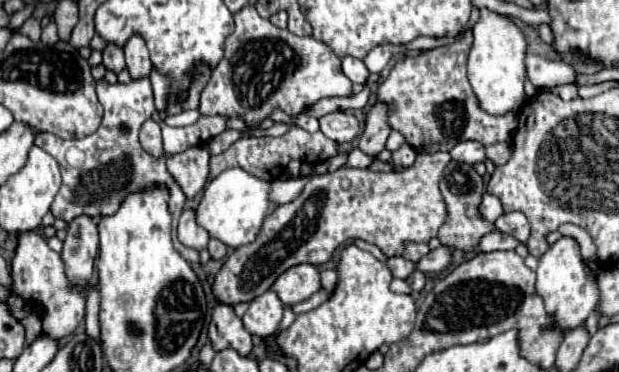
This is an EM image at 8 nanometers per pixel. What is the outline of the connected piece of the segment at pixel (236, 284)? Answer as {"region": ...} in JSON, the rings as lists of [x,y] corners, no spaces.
{"region":[[[445,151],[439,153],[419,153],[415,163],[401,173],[381,173],[371,169],[353,169],[353,167],[339,167],[337,171],[325,175],[313,175],[307,185],[303,187],[301,195],[295,197],[291,203],[277,205],[265,219],[261,227],[261,235],[245,247],[237,247],[223,263],[221,271],[215,277],[213,293],[223,303],[241,303],[253,301],[261,291],[271,289],[275,279],[287,271],[287,267],[299,263],[323,265],[333,257],[333,251],[343,245],[345,241],[363,239],[367,243],[377,245],[385,257],[401,257],[405,253],[407,243],[429,243],[429,239],[437,237],[437,231],[447,221],[447,205],[439,193],[439,179],[443,169],[449,165],[451,157]]]}

